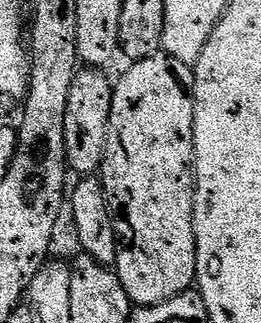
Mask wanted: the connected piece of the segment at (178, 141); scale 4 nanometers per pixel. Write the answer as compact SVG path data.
M167 55L147 57L141 61L129 64L129 69L120 77L120 82L115 82L112 91L112 106L108 120L108 139L104 142L104 159L100 162L98 180L104 186L104 204L108 207L108 215L112 223L112 230L116 233L118 242L114 272L116 278L122 283L126 295L133 306L143 307L157 305L177 297L179 293L187 293L193 288L196 279L196 240L192 230L192 194L194 192L194 162L192 160L192 128L194 127L194 111L189 90L180 82L176 74L177 62Z

